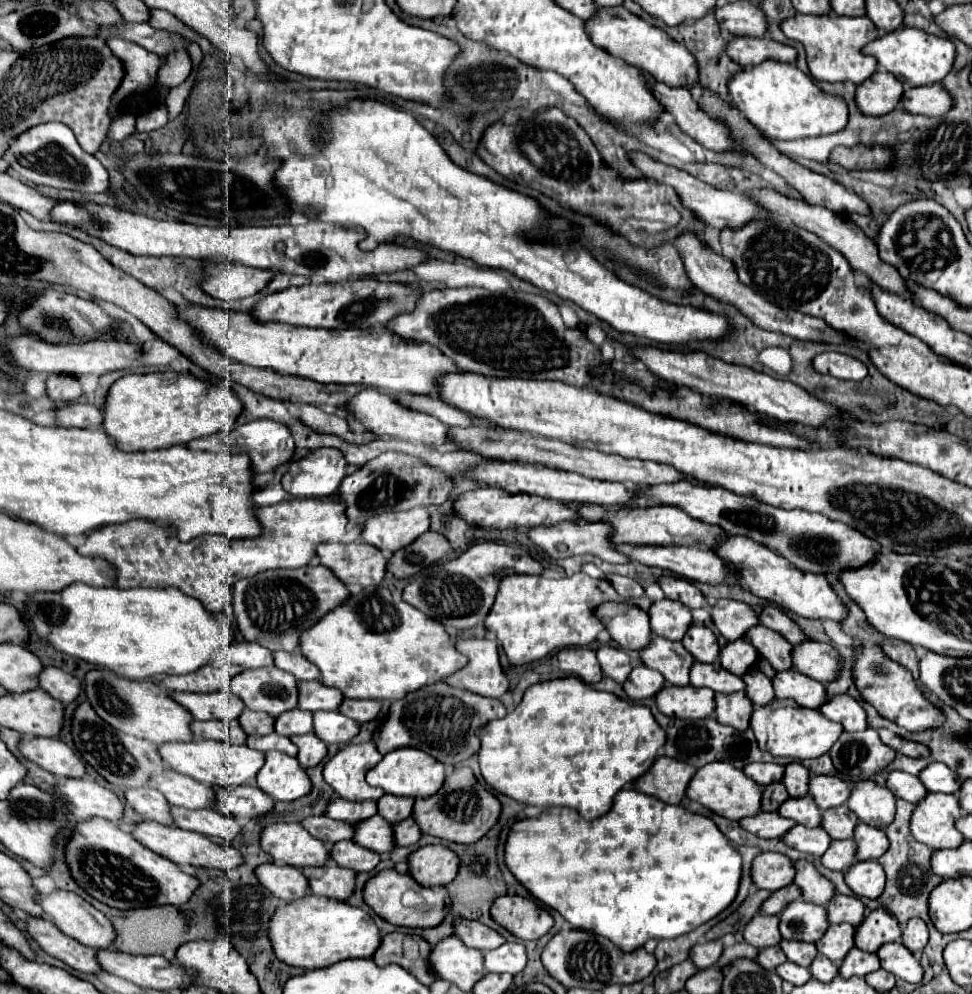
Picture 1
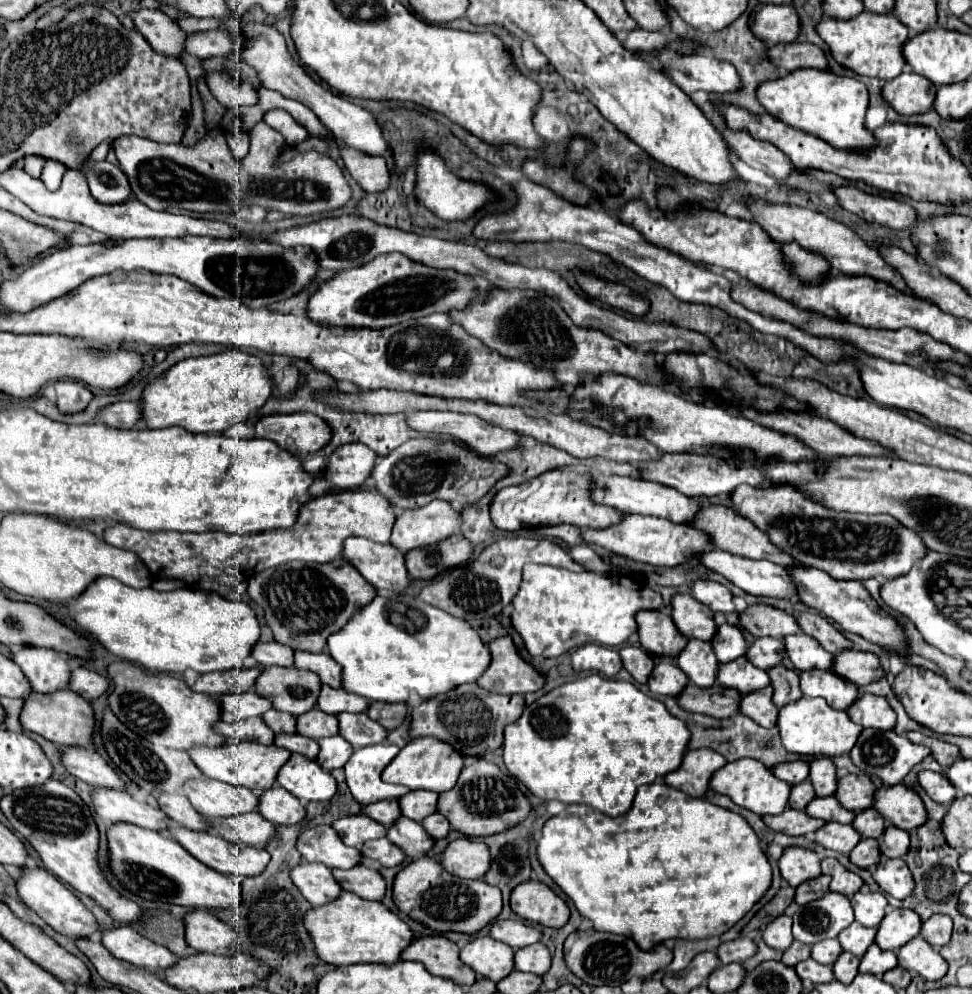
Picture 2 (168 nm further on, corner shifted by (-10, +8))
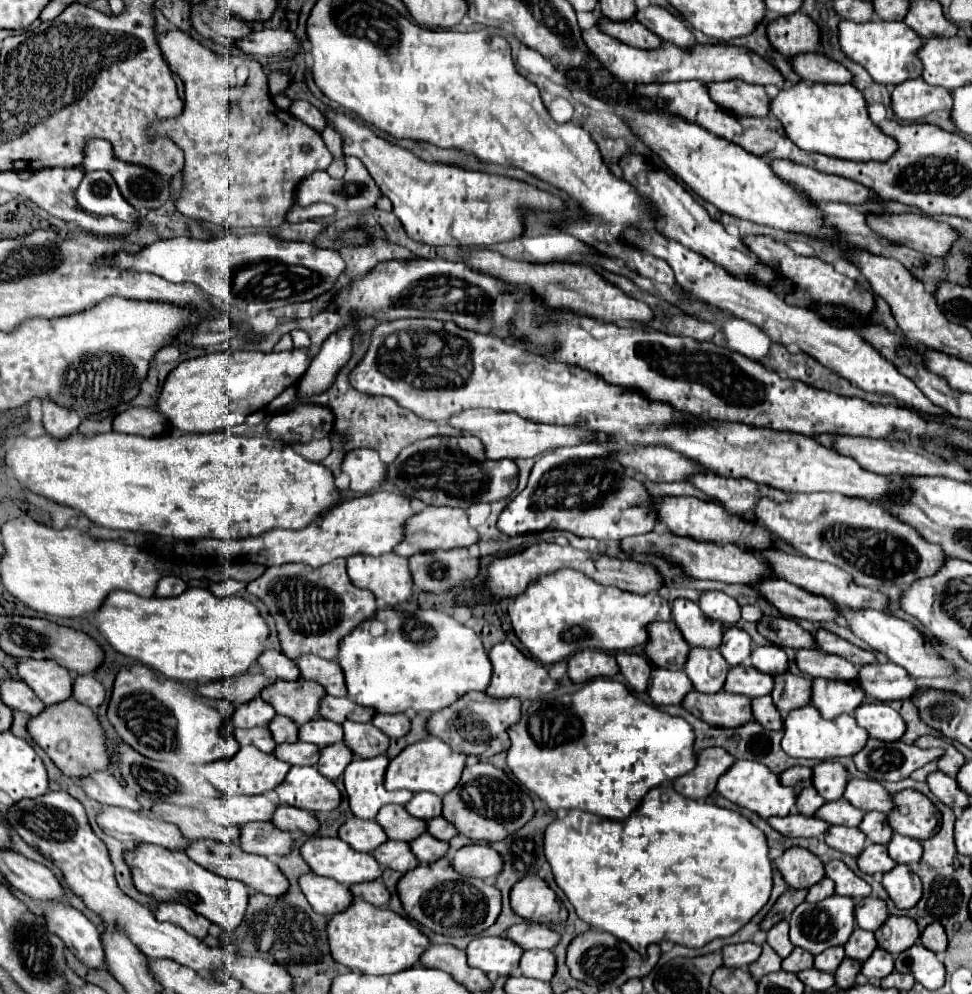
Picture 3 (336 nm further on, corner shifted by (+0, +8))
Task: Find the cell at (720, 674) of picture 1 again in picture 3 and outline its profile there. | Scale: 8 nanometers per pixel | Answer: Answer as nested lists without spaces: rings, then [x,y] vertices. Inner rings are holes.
[[[732,666],[724,682],[724,692],[744,694],[748,698],[766,696],[772,692],[772,676],[756,670],[754,666]]]

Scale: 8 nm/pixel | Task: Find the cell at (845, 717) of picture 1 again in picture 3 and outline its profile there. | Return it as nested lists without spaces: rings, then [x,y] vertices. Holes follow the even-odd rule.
[[[872,702],[872,704],[858,706],[854,710],[854,718],[856,718],[856,724],[868,730],[872,738],[878,738],[884,742],[898,740],[906,730],[902,716],[884,702]]]

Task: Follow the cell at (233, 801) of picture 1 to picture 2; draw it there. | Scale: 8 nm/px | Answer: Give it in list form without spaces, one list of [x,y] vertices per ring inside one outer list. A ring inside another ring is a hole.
[[[270,788],[260,798],[262,806],[258,806],[258,812],[274,824],[298,824],[306,818],[304,804],[282,788]]]

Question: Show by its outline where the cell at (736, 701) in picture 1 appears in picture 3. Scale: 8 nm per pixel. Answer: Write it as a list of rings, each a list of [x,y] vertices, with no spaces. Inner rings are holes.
[[[770,696],[752,700],[752,716],[762,726],[768,726],[768,730],[780,730],[782,728],[782,716],[776,710],[776,706],[772,704]]]

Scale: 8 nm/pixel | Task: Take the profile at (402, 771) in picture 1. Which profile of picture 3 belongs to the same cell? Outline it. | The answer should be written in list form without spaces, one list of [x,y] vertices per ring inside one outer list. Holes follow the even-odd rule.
[[[424,738],[416,744],[406,746],[394,760],[390,760],[386,776],[384,776],[384,788],[386,790],[410,790],[410,792],[434,792],[438,796],[448,794],[460,780],[462,768],[464,768],[466,756],[460,752],[454,752],[448,744],[440,742],[440,738]]]

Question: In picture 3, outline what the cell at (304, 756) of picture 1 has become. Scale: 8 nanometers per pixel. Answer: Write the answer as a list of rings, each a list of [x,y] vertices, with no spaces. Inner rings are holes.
[[[336,742],[336,744],[320,750],[320,760],[318,760],[316,768],[322,776],[334,780],[334,778],[342,776],[344,768],[348,766],[348,762],[352,762],[352,758],[354,758],[352,750],[344,742]]]

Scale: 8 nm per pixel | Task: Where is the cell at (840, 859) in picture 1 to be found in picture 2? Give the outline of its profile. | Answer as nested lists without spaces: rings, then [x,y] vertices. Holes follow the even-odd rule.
[[[866,838],[862,840],[852,852],[850,852],[850,860],[860,866],[860,868],[874,868],[880,862],[880,844],[874,838]]]

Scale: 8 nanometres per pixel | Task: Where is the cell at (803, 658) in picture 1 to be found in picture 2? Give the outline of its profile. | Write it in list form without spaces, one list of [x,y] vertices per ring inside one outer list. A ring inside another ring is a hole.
[[[846,650],[836,656],[834,672],[858,686],[868,686],[884,678],[884,670],[880,666],[880,658],[870,652]]]

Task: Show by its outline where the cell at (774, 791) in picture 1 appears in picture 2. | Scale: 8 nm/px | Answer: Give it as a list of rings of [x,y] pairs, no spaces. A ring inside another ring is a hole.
[[[810,780],[798,784],[798,786],[792,786],[792,792],[790,792],[790,808],[794,810],[806,810],[806,806],[816,798],[816,792],[810,784]]]

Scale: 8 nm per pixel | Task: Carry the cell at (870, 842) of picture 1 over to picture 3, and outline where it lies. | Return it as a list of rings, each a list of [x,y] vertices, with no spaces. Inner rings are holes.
[[[894,834],[892,842],[888,842],[888,854],[898,864],[916,864],[922,856],[922,846],[914,838]]]

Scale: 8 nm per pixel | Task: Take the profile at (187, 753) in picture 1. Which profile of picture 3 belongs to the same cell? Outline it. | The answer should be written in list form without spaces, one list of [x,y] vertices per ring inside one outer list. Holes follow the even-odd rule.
[[[244,746],[238,750],[236,756],[228,758],[228,760],[216,760],[216,762],[198,766],[198,772],[202,776],[206,776],[206,780],[214,788],[218,788],[222,794],[230,794],[230,796],[234,796],[234,794],[262,794],[264,790],[272,790],[284,780],[288,770],[290,770],[288,762],[280,762],[274,754],[260,752],[256,746]]]

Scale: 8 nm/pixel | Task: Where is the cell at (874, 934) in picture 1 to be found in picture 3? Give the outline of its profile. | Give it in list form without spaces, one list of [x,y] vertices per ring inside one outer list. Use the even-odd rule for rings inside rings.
[[[890,916],[884,922],[884,926],[880,926],[880,930],[876,930],[874,934],[876,934],[878,946],[896,956],[918,940],[920,928],[908,916]]]

